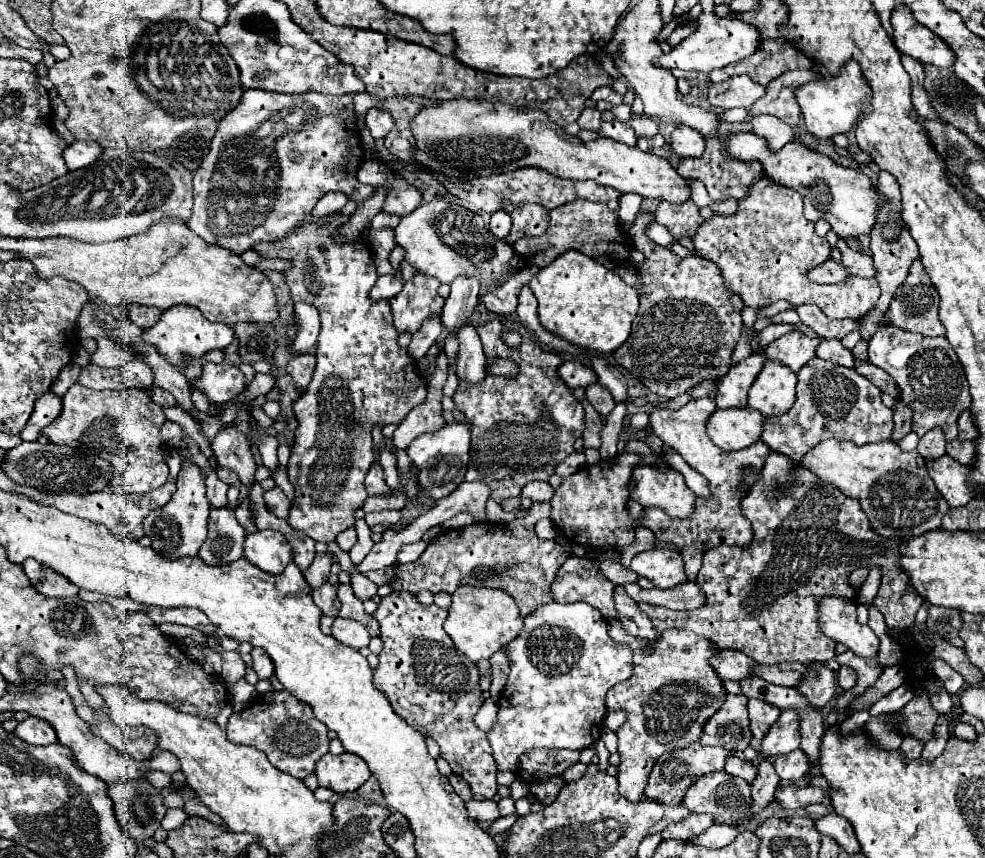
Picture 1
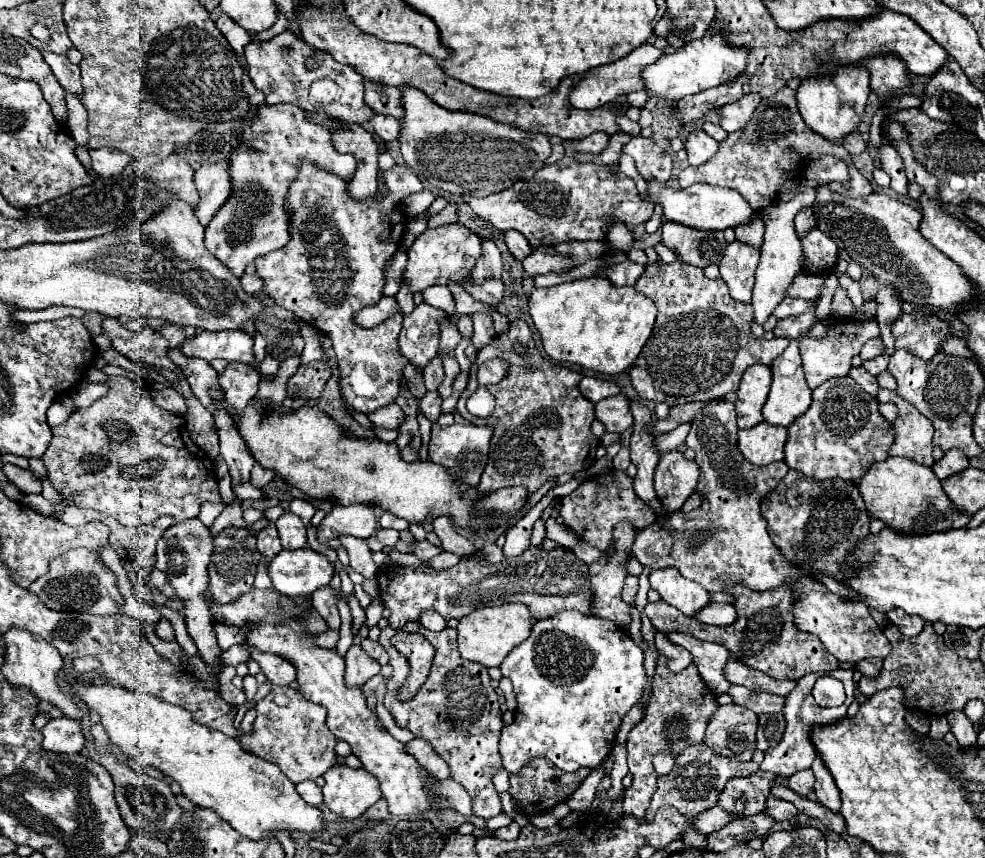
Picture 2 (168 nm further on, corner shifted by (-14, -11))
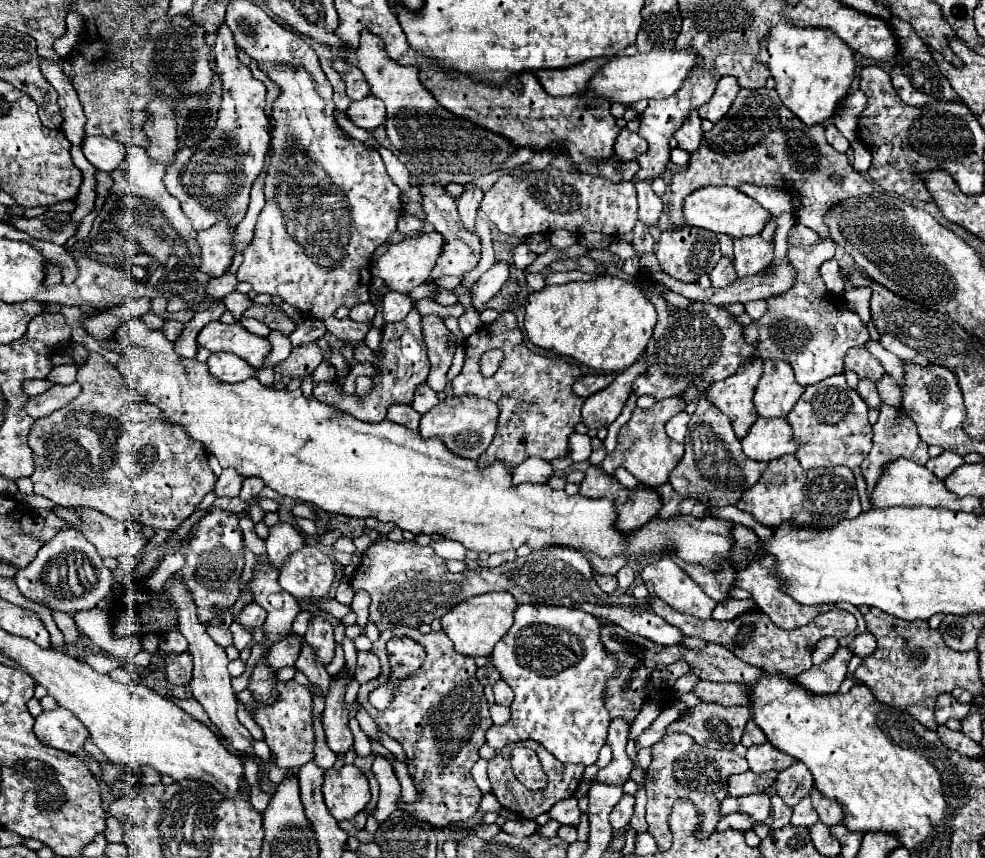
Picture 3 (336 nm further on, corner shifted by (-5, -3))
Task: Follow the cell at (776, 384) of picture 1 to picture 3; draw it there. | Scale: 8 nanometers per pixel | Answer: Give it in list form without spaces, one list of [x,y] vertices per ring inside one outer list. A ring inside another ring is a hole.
[[[765,361],[753,403],[759,417],[787,417],[803,391],[805,387],[795,381],[791,365],[785,361]]]

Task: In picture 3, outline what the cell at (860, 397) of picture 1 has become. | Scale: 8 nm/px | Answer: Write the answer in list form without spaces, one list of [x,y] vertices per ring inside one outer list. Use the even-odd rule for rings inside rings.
[[[835,375],[825,381],[819,381],[805,389],[797,405],[787,415],[795,439],[801,443],[797,451],[797,459],[803,469],[817,467],[835,467],[845,465],[855,469],[867,457],[871,449],[871,425],[867,421],[867,405],[861,397],[849,389],[845,375]]]

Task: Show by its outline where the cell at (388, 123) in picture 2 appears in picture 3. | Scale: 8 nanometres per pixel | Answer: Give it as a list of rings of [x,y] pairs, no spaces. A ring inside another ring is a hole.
[[[367,95],[363,101],[351,101],[347,107],[347,117],[361,129],[373,131],[385,121],[385,105],[373,95]]]

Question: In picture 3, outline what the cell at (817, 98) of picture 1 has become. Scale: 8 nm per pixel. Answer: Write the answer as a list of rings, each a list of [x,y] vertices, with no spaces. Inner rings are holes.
[[[789,21],[777,23],[769,31],[757,61],[769,69],[781,103],[805,125],[817,125],[831,119],[855,77],[855,57],[845,41],[825,27],[797,27]]]

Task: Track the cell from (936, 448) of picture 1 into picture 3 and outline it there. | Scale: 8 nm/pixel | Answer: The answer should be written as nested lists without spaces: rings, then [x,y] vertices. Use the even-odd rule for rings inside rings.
[[[943,451],[939,457],[935,457],[935,459],[929,459],[927,461],[927,469],[929,471],[933,471],[939,479],[945,479],[947,475],[951,475],[957,467],[961,467],[963,465],[963,457],[959,457],[957,453],[953,453],[953,451]]]

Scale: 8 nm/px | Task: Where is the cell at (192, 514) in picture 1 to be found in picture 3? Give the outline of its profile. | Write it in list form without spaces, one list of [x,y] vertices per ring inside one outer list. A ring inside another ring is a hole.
[[[173,583],[171,589],[169,589],[169,595],[173,599],[173,605],[177,607],[177,613],[179,613],[179,631],[185,635],[185,639],[189,641],[189,653],[193,657],[193,663],[195,663],[195,669],[193,669],[193,681],[191,681],[191,691],[193,691],[193,697],[203,705],[203,709],[207,711],[209,719],[217,725],[217,729],[223,733],[223,737],[227,739],[229,745],[233,745],[239,753],[243,755],[255,755],[253,753],[253,737],[251,733],[237,721],[237,697],[231,689],[231,677],[229,677],[229,671],[227,671],[227,655],[225,655],[225,649],[219,647],[205,631],[205,623],[201,623],[197,619],[197,609],[193,605],[193,599],[191,599],[191,593],[179,585],[179,583]]]

